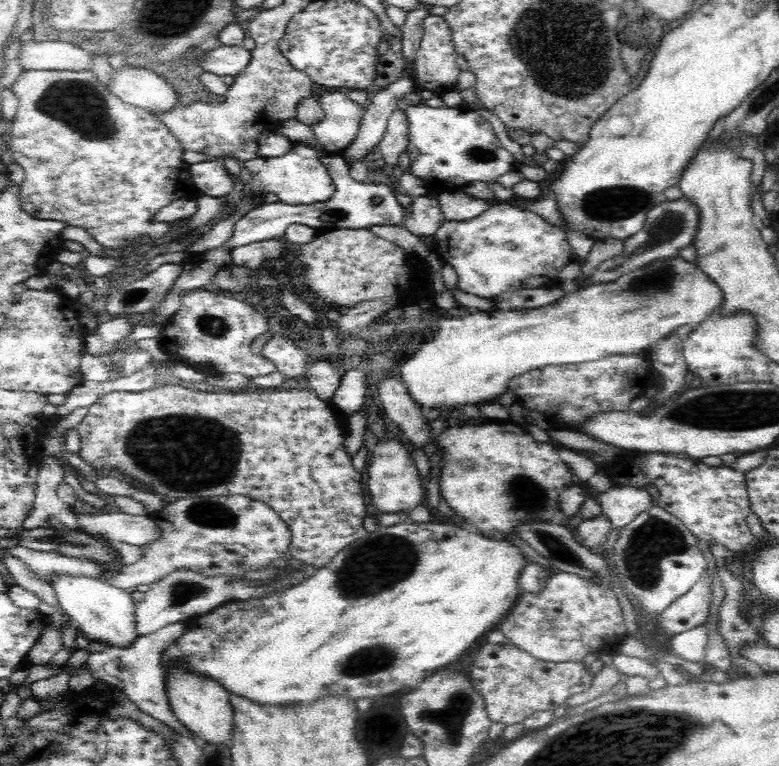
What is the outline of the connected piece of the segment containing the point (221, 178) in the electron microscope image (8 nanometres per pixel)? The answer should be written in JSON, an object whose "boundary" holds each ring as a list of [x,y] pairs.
{"boundary":[[[222,158],[192,164],[189,173],[201,196],[224,197],[233,189],[232,180]]]}

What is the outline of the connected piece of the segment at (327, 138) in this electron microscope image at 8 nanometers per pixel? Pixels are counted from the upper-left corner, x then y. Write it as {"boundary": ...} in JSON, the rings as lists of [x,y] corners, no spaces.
{"boundary":[[[328,89],[315,97],[324,111],[323,117],[312,125],[315,140],[325,154],[341,156],[360,130],[364,107],[338,90]]]}

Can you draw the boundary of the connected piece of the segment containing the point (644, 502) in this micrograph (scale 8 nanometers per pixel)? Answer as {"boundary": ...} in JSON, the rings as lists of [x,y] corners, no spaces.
{"boundary":[[[629,486],[612,487],[606,492],[597,493],[595,497],[602,508],[602,516],[612,523],[613,528],[621,529],[628,526],[638,514],[658,504],[648,491]]]}

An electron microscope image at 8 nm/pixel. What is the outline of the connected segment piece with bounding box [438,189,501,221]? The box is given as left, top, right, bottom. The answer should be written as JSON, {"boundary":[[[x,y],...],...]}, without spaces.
{"boundary":[[[458,189],[456,191],[440,192],[438,201],[440,209],[444,214],[444,219],[450,220],[470,220],[486,212],[493,204],[501,202],[498,200],[488,201],[472,195],[466,191]]]}

